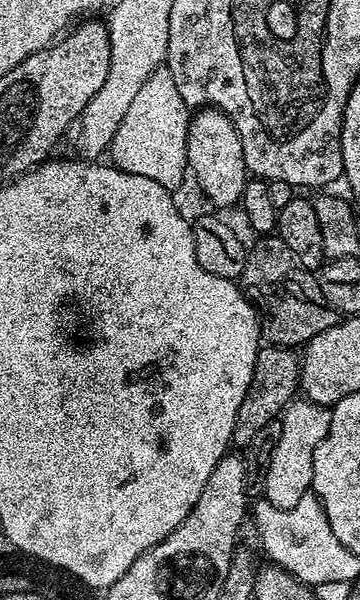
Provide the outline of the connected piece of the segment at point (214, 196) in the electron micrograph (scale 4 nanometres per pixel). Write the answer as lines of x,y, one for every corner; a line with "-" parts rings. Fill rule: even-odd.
198,109
193,112
188,129
188,145
186,146
186,165
189,174
194,175
198,187
218,207
230,207
239,202
248,182
248,172
244,161
244,149
240,145
240,133
232,125
232,121
224,112
217,109

